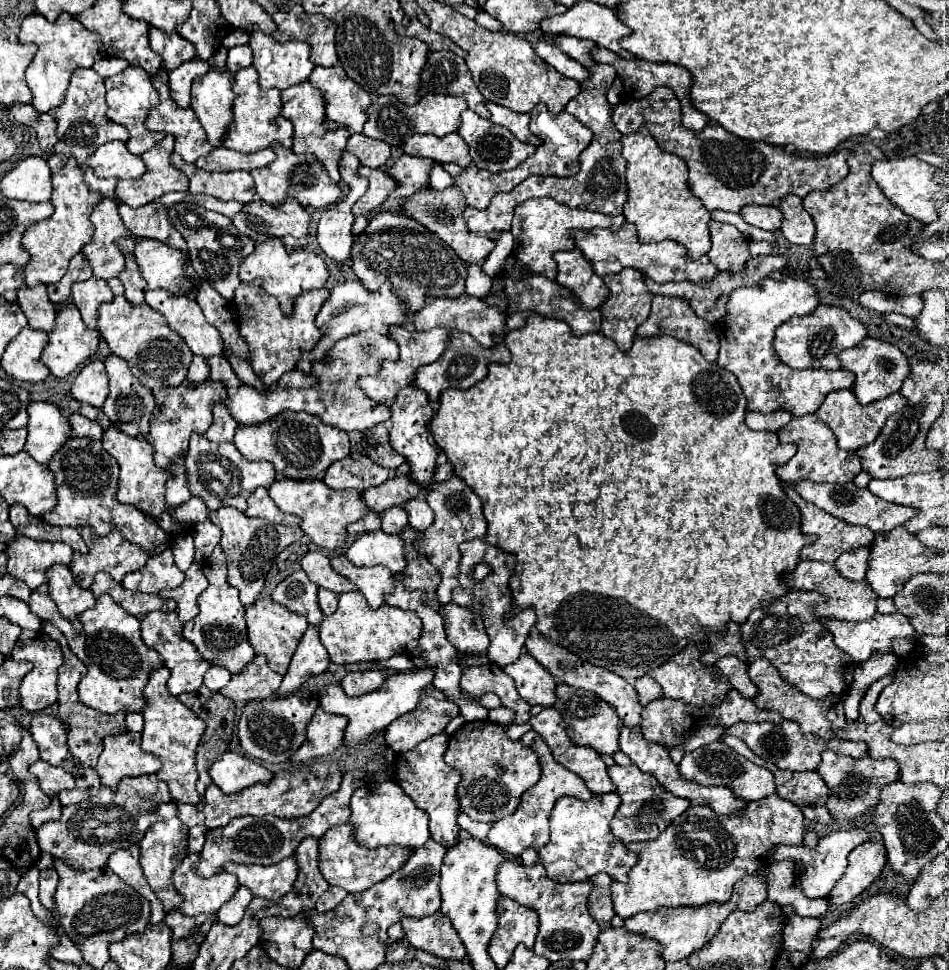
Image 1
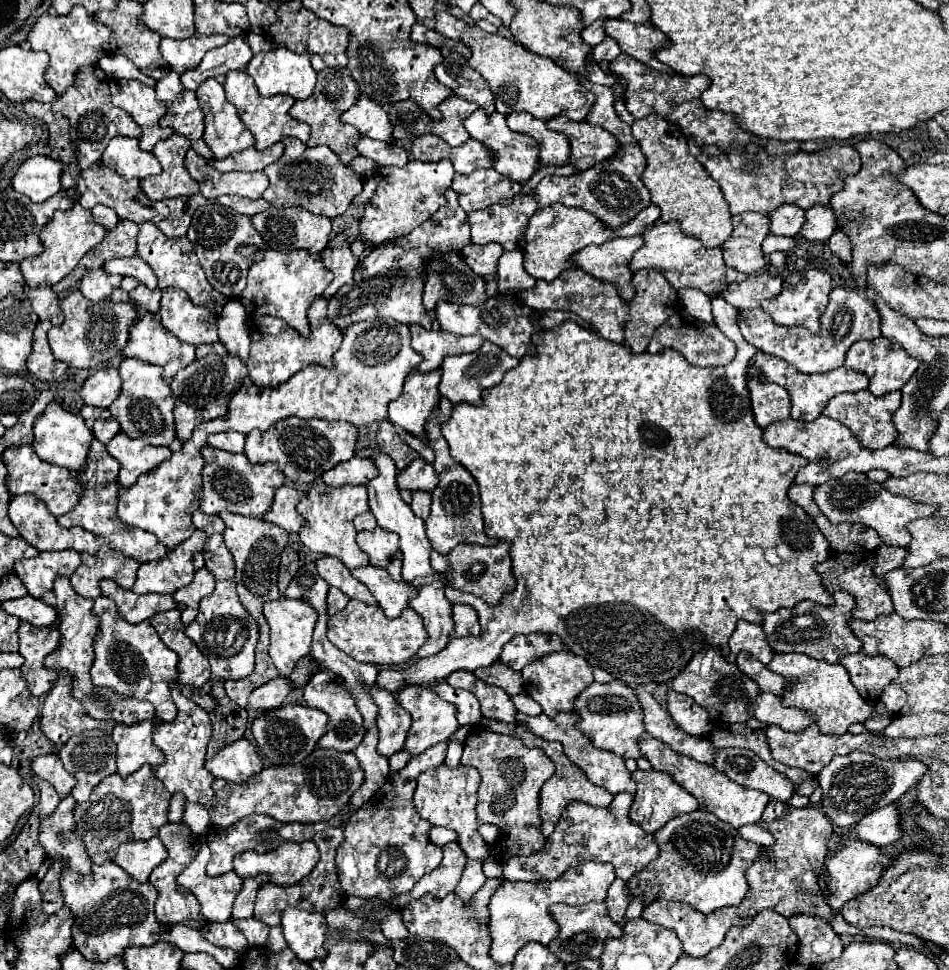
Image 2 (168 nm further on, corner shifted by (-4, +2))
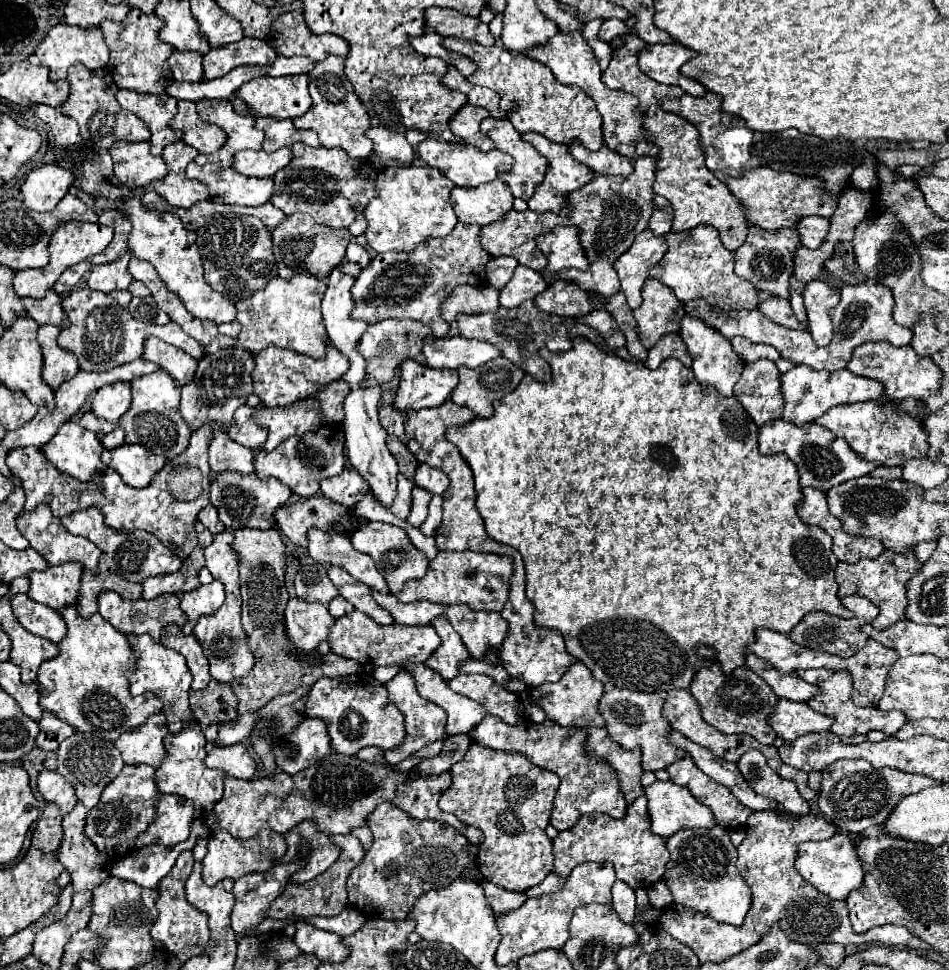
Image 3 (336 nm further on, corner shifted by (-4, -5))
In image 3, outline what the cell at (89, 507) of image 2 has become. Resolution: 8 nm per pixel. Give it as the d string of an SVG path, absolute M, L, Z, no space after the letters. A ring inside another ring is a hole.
M76 511L66 517L62 517L62 525L72 533L72 535L82 535L90 539L94 545L98 545L106 555L108 565L126 581L132 583L144 583L148 577L154 575L164 575L164 573L176 573L182 567L182 559L174 555L164 543L160 543L152 533L146 531L114 531L104 525L104 515L100 511Z

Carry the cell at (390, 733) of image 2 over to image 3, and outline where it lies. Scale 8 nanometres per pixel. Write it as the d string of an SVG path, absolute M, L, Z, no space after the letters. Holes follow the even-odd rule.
M354 673L348 677L320 677L316 685L310 691L308 703L306 703L306 715L308 717L318 717L328 725L328 733L332 737L332 749L336 753L344 755L356 755L364 747L380 747L380 749L392 749L400 745L404 739L404 717L396 707L392 707L392 701L386 697L388 693L384 691L384 685L378 683L370 673Z

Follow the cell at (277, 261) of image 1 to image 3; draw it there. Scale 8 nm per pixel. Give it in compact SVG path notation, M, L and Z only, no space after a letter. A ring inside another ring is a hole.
M308 271L294 275L292 279L274 277L262 291L256 291L252 299L236 303L238 321L242 325L242 333L238 335L238 345L252 355L260 353L268 345L276 345L282 349L290 349L308 357L322 359L326 355L328 337L326 327L320 313L320 301L324 297L326 283L320 283Z

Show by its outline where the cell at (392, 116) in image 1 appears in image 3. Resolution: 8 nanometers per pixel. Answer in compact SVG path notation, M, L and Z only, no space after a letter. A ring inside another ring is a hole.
M464 105L458 115L452 117L450 129L452 133L464 143L464 145L474 145L482 151L486 149L494 149L492 139L484 137L480 133L480 123L490 117L490 113L484 107L474 107L474 105Z

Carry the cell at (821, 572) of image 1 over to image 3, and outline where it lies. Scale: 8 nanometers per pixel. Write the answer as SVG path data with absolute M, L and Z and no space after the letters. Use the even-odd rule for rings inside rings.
M886 549L880 557L876 559L860 559L858 563L848 564L839 562L835 571L835 579L838 581L838 597L842 599L846 595L860 595L872 601L876 607L880 607L880 615L872 625L876 629L888 629L890 625L898 623L904 619L906 613L906 583L910 577L914 577L920 571L922 563L916 559L914 549L896 553L892 549Z

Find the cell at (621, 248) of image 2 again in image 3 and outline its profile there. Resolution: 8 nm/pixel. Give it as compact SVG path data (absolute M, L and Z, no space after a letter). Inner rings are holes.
M644 229L636 235L634 245L614 263L616 273L622 283L622 291L632 309L642 303L642 285L648 279L648 271L664 257L668 243L664 235L654 235L650 229Z

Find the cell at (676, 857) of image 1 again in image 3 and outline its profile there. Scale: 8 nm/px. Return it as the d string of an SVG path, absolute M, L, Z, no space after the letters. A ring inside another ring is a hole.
M724 827L682 829L668 837L670 863L662 881L672 891L674 903L696 909L720 923L742 925L752 907L752 891L736 869L738 851Z

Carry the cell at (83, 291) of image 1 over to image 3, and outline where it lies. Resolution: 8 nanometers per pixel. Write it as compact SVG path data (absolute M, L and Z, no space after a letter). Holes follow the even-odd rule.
M126 251L122 257L118 257L112 263L96 265L90 271L88 287L104 291L104 293L110 293L116 289L128 289L128 285L132 283L132 275L128 273L128 261L130 259L132 259L132 253Z

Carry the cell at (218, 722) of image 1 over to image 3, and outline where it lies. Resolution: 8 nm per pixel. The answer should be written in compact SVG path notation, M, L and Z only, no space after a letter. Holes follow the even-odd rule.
M210 681L204 689L190 691L190 709L208 743L216 741L216 731L220 729L220 723L238 717L236 705L238 699L232 693L230 683Z

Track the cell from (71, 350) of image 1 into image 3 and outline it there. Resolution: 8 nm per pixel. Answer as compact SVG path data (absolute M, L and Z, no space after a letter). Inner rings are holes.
M88 287L74 289L64 301L64 311L70 317L70 327L60 331L60 347L72 351L78 357L82 371L110 371L112 367L118 367L122 363L128 363L132 359L138 359L144 353L144 341L150 335L158 335L162 341L168 341L180 349L184 349L194 359L204 357L204 347L186 335L178 323L168 323L164 327L150 327L140 321L136 321L126 309L122 309L110 295L102 291L92 291Z

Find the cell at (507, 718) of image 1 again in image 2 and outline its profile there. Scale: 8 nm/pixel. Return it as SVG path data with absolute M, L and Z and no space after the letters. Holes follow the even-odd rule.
M516 712L516 722L526 724L530 732L534 732L536 736L540 736L544 740L558 740L564 746L564 754L570 758L570 762L576 764L588 776L588 780L592 784L606 788L610 794L618 794L618 792L632 792L634 794L636 792L636 782L630 778L630 772L626 770L624 758L616 756L612 752L604 752L604 750L594 748L592 742L576 730L576 720L578 720L578 716L574 712L560 712L554 718L548 718L546 714L526 716L522 712Z

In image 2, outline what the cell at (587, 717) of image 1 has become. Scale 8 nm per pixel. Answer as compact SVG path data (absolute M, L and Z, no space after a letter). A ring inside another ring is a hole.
M612 680L608 684L592 682L586 690L582 690L576 696L574 712L580 716L580 722L576 728L592 740L592 744L600 750L616 752L624 758L640 758L638 738L644 736L642 720L640 720L640 702L636 702L636 696L632 688L626 684L620 684L620 680Z

